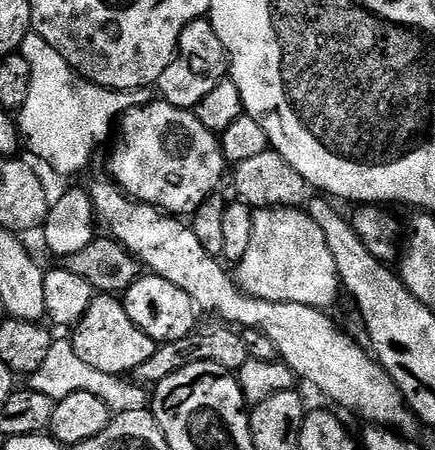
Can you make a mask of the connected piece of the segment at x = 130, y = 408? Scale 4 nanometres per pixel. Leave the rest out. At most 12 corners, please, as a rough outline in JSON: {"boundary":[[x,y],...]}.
{"boundary":[[57,337],[26,386],[55,403],[91,392],[116,414],[147,410],[149,391],[98,372]]}

